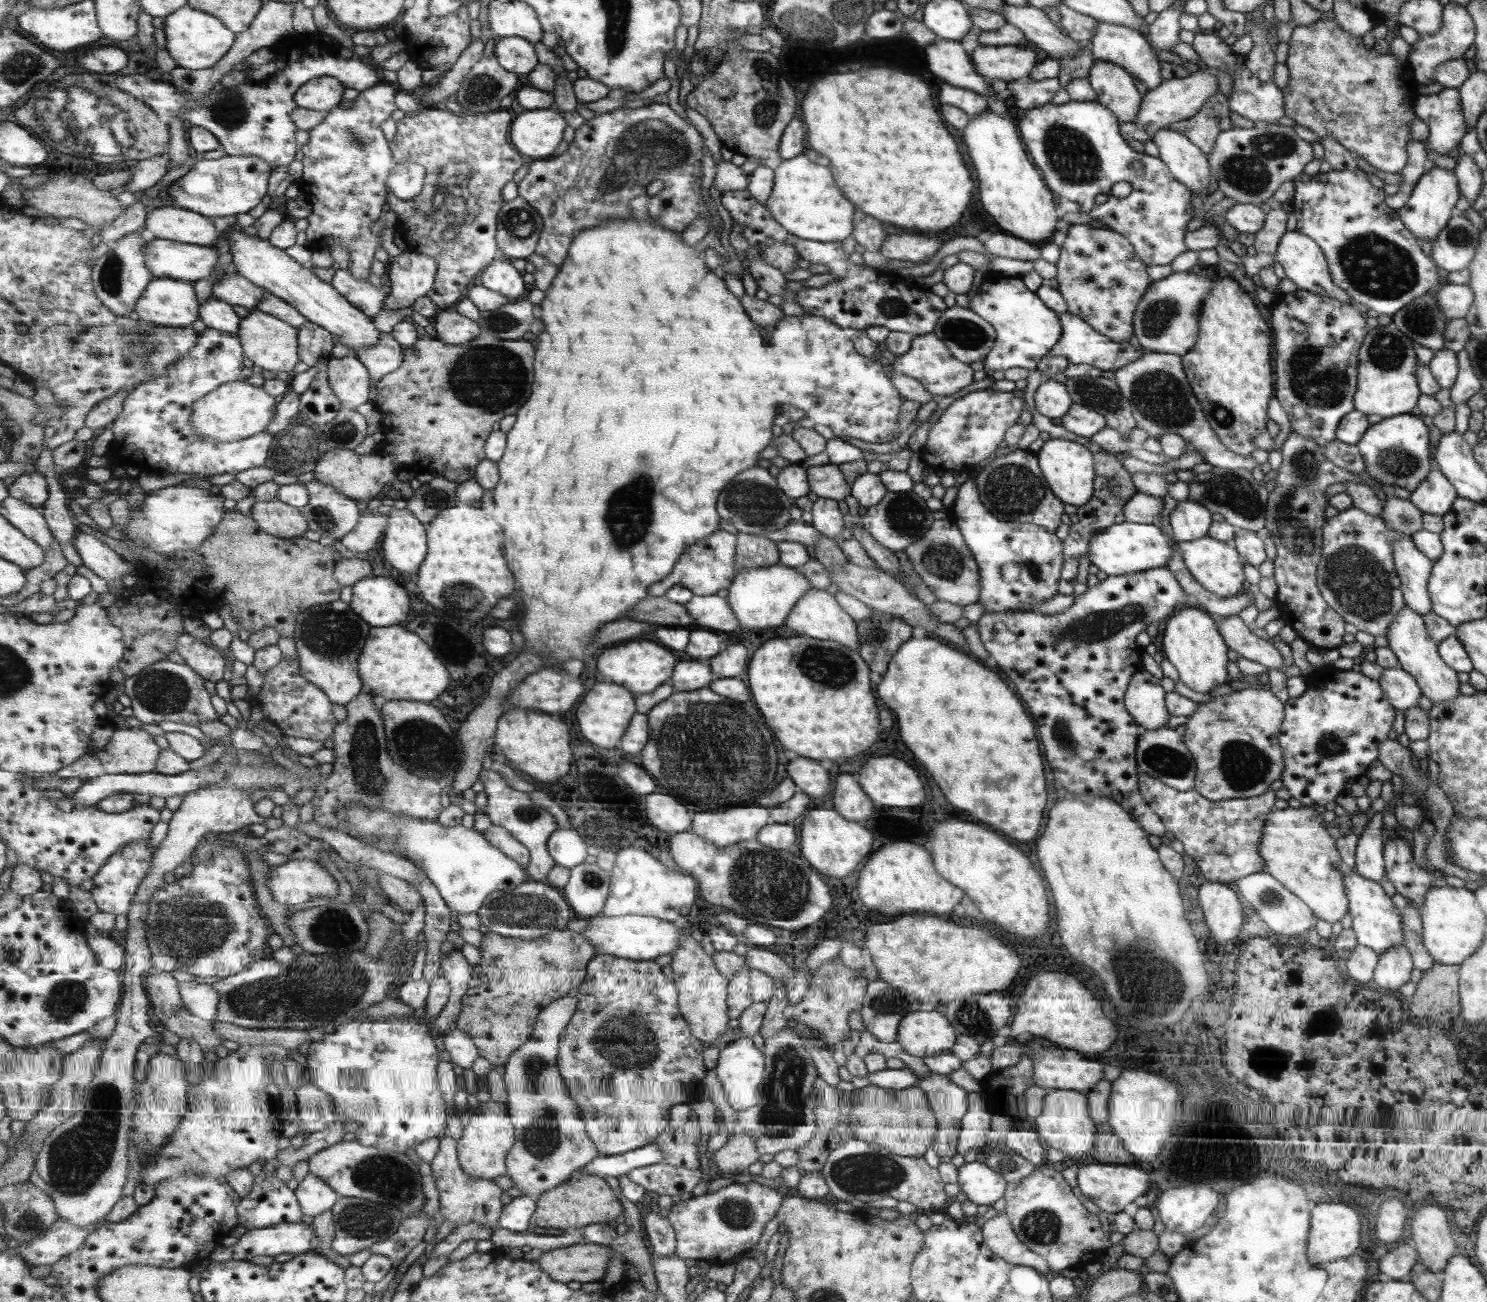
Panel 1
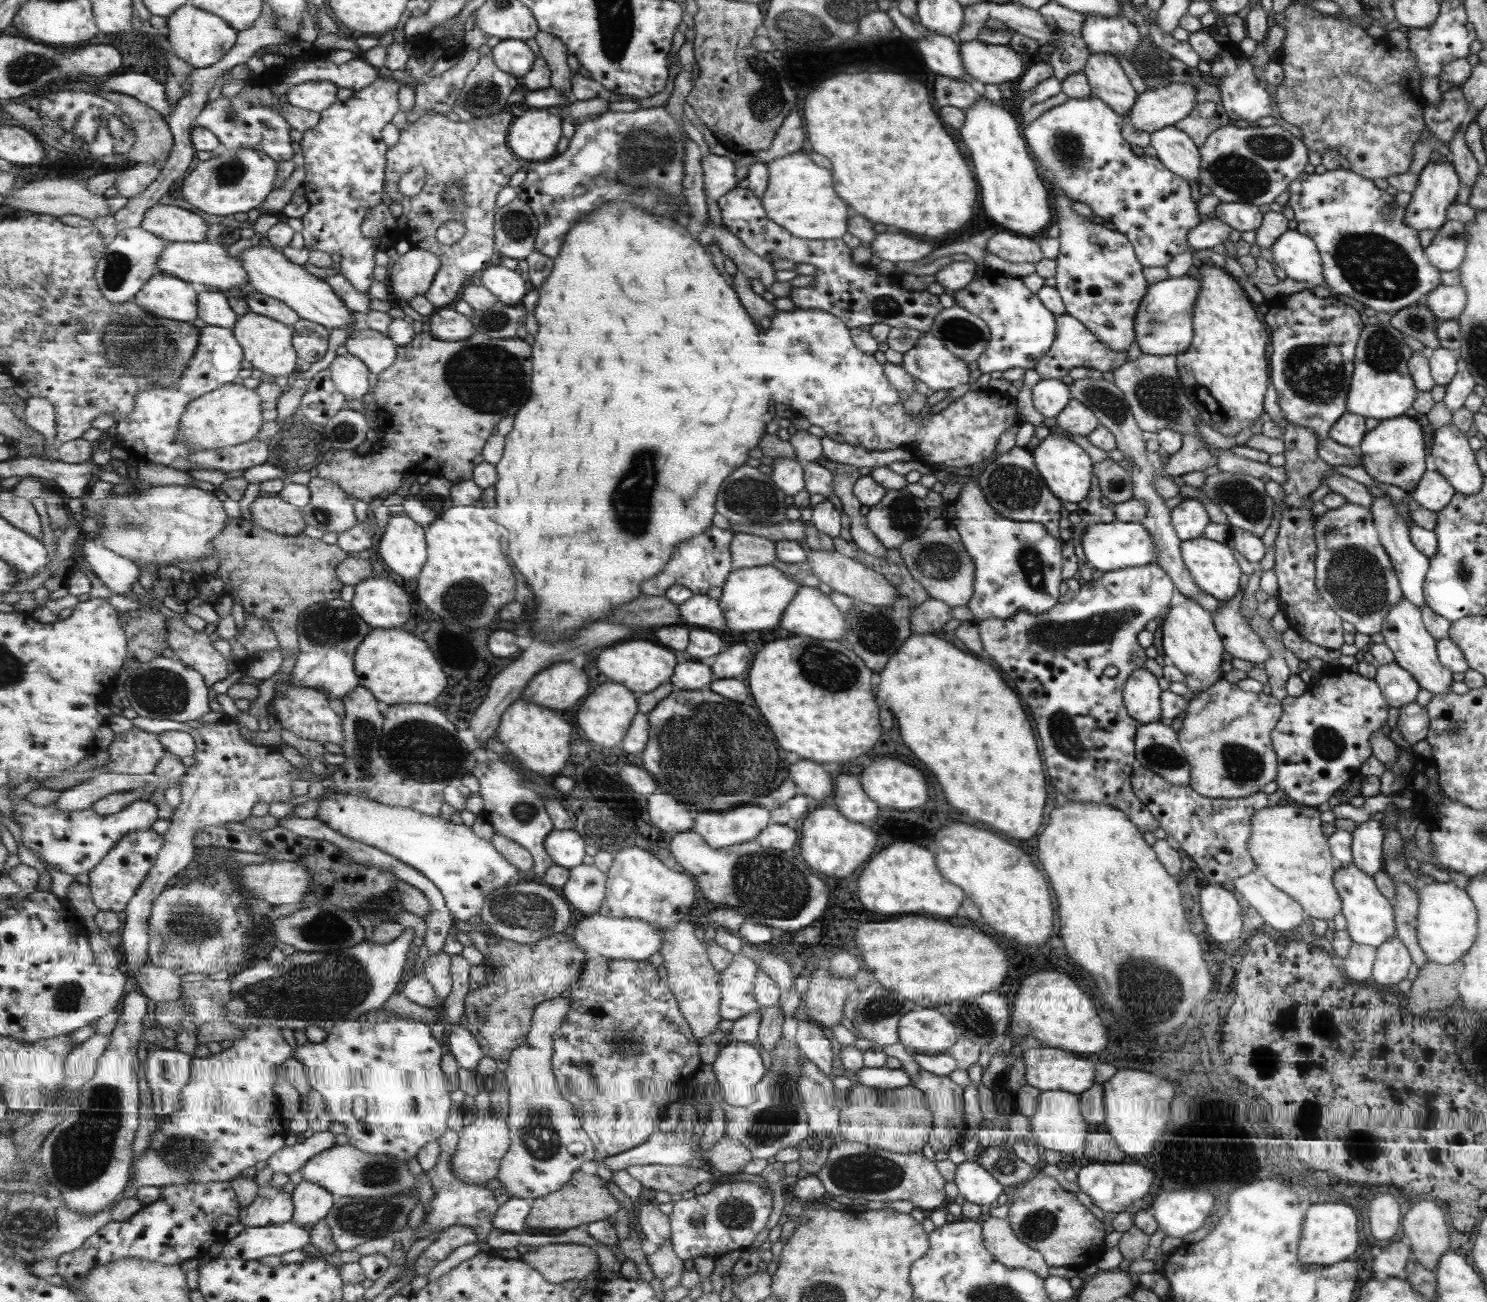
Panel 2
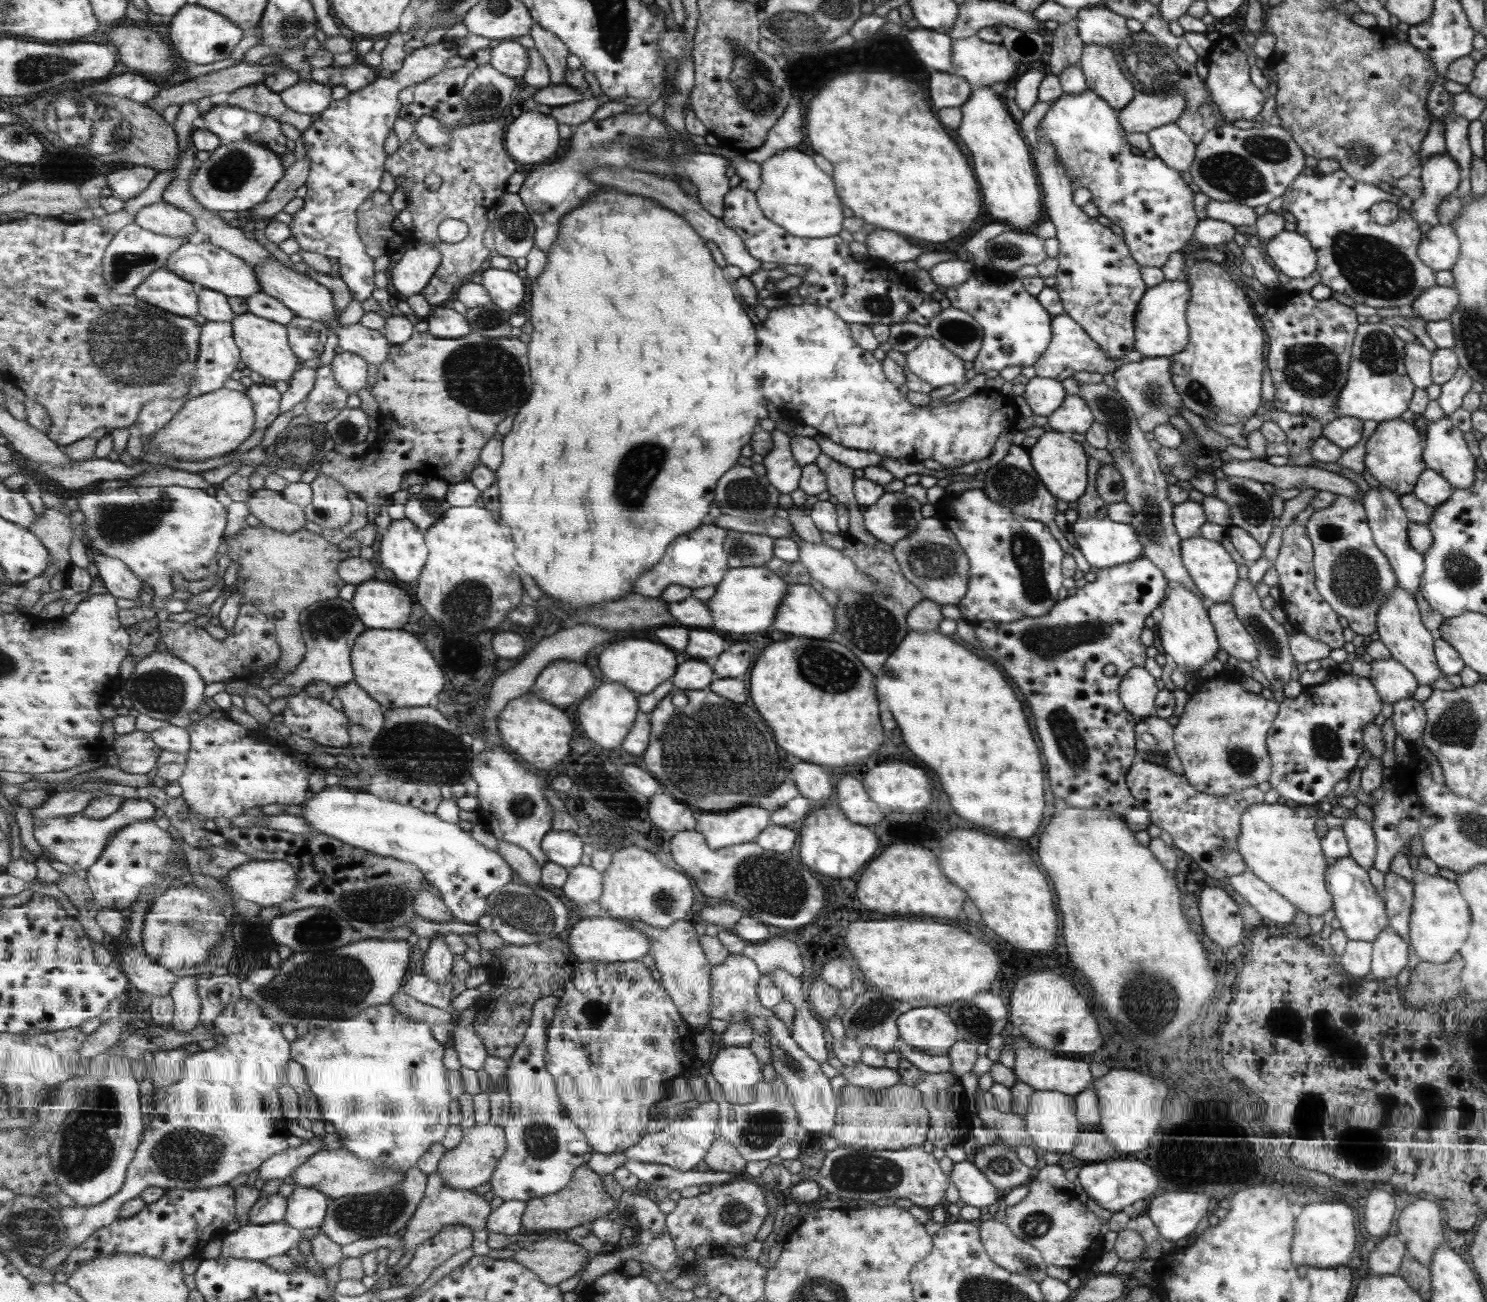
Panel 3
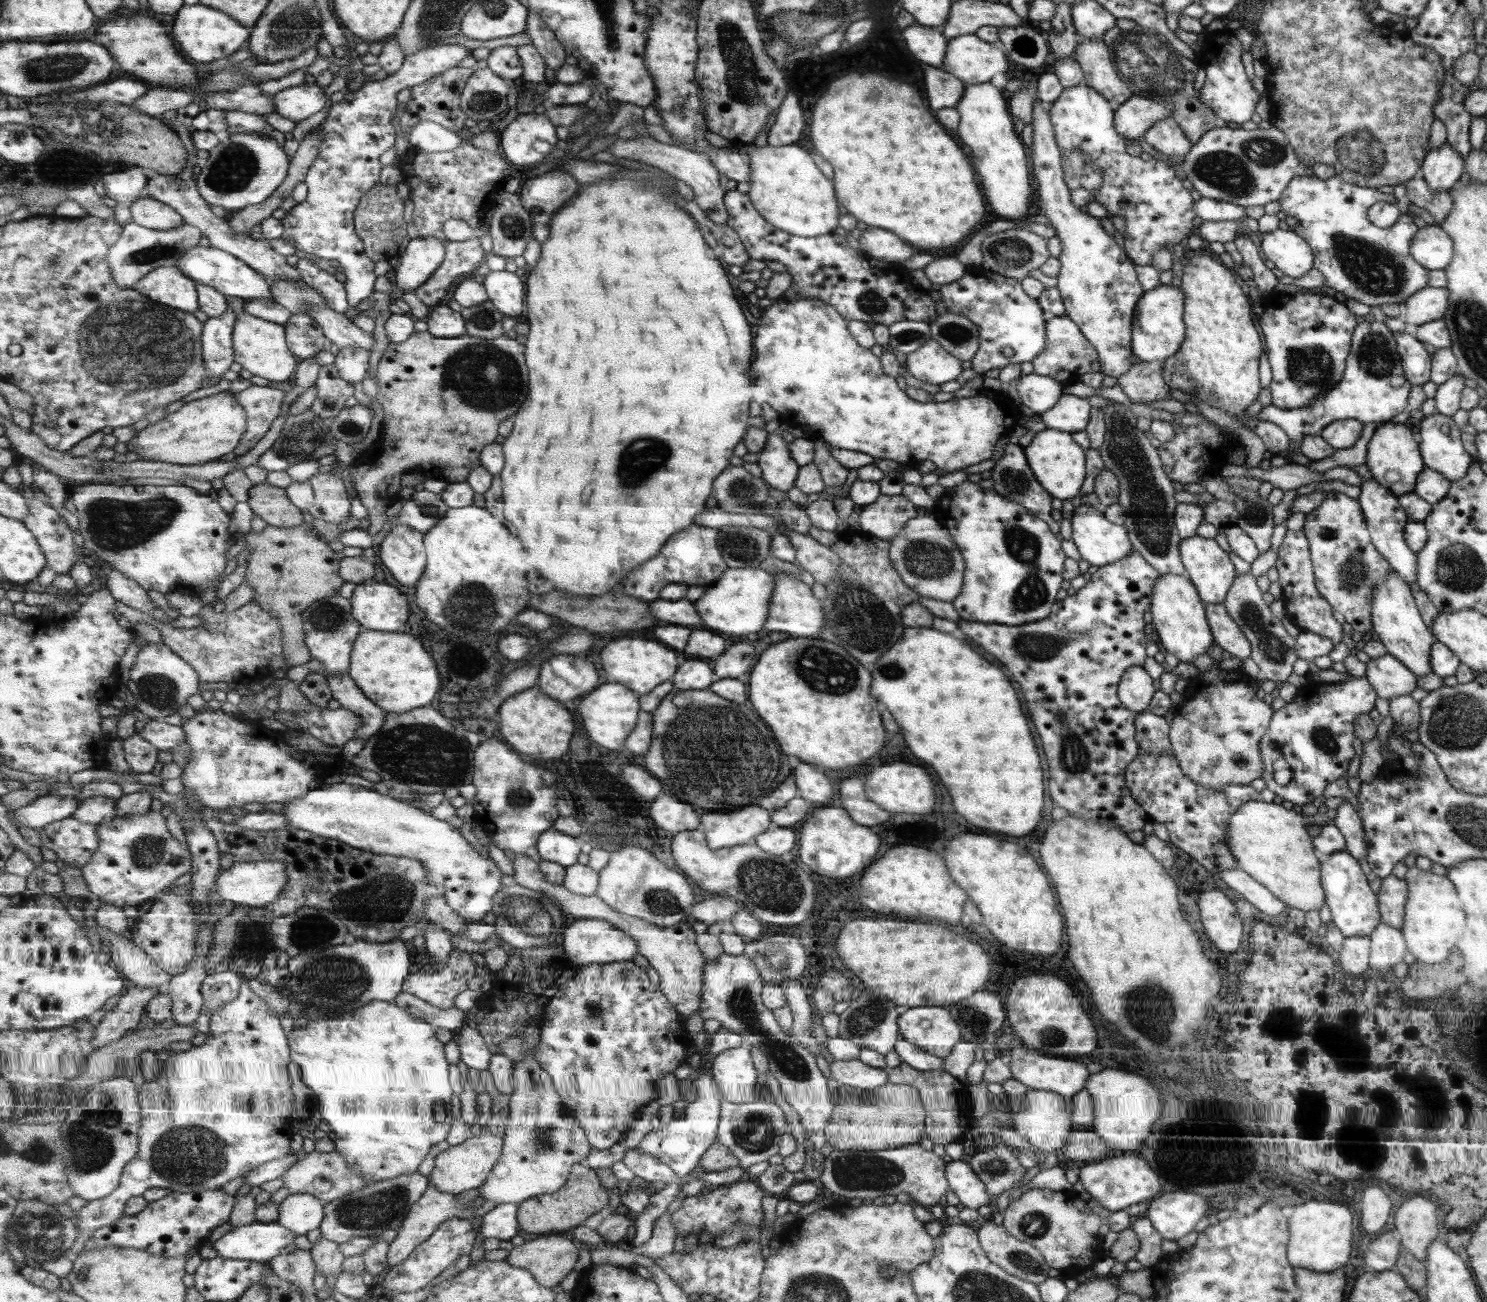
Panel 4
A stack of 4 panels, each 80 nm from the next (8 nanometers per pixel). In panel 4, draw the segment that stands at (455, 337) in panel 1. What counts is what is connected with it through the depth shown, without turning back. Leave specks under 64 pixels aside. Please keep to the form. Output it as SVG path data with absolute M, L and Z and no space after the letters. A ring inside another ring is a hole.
M437 305L427 318L428 330L439 338L460 337L468 334L466 320L461 312L455 312L448 305Z

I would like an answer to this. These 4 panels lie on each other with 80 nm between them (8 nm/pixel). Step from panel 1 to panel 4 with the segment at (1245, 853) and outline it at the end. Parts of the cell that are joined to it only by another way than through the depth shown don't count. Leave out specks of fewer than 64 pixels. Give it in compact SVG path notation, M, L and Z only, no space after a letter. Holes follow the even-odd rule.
M1140 753L1127 766L1125 781L1130 795L1147 811L1152 823L1165 826L1170 845L1188 854L1211 874L1237 867L1224 840L1224 832L1231 813L1247 801L1259 800L1259 792L1251 785L1230 784L1216 789L1202 787L1186 777L1174 757L1167 753Z

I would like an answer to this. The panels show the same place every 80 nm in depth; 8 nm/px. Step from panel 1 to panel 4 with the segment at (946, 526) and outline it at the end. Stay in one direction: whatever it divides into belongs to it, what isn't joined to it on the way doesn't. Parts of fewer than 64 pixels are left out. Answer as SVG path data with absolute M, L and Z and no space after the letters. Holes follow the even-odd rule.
M933 513L915 515L913 519L909 519L890 540L889 556L895 573L909 588L914 589L918 596L951 603L961 591L963 572L966 570L963 556L949 530Z

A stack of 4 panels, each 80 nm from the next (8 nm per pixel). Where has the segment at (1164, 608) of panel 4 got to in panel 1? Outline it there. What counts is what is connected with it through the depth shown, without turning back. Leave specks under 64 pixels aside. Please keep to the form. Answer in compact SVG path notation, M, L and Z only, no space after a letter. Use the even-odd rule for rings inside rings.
M1185 605L1175 612L1171 619L1165 621L1161 648L1164 658L1175 667L1179 682L1195 692L1209 692L1225 682L1225 664L1227 664L1228 645L1217 634L1213 620L1197 610L1196 605Z

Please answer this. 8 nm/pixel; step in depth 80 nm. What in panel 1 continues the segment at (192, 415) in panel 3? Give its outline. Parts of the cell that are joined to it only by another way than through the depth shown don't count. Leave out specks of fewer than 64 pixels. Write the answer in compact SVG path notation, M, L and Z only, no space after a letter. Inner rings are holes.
M233 380L199 399L193 408L193 425L198 435L213 443L233 443L266 432L274 419L279 398L265 392L261 386L252 386L246 380Z

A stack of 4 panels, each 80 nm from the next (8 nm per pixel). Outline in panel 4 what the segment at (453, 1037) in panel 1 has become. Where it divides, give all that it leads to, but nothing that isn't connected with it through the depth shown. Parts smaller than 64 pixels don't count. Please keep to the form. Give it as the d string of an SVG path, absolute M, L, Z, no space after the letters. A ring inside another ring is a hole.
M467 1028L461 1034L454 1034L461 1048L462 1062L477 1071L488 1070L493 1052L484 1042L478 1028Z

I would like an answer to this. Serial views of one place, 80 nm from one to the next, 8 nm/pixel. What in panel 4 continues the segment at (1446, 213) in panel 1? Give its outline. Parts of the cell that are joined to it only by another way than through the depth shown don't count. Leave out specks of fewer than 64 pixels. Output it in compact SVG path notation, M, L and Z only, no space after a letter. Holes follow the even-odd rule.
M1446 143L1428 150L1420 174L1430 192L1450 190L1463 172L1463 161L1459 152Z

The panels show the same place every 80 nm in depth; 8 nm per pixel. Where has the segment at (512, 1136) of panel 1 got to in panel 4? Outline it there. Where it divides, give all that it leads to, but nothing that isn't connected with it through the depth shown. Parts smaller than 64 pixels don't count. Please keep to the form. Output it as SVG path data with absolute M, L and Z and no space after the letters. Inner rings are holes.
M484 1128L480 1135L471 1136L463 1144L452 1146L437 1156L435 1170L429 1176L430 1184L449 1194L461 1194L482 1187L501 1159L504 1144L504 1137L486 1132Z

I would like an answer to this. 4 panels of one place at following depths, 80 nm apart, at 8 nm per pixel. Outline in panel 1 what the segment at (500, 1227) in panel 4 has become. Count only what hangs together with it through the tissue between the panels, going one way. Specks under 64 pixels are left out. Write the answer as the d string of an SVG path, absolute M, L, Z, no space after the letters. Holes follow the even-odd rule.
M525 1194L515 1197L505 1205L498 1226L513 1232L528 1232L537 1207L538 1201L534 1197Z

